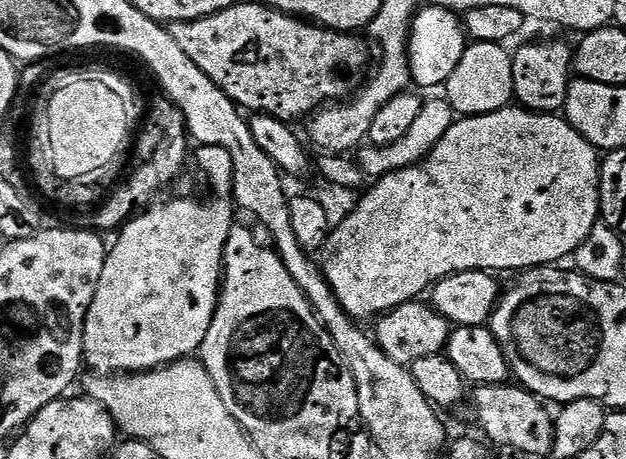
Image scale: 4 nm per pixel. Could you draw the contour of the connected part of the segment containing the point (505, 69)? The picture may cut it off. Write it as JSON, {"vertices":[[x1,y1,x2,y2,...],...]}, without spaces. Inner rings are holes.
{"vertices":[[471,43,444,85,444,98,459,117,483,116,507,107,515,99,511,53,501,43]]}

